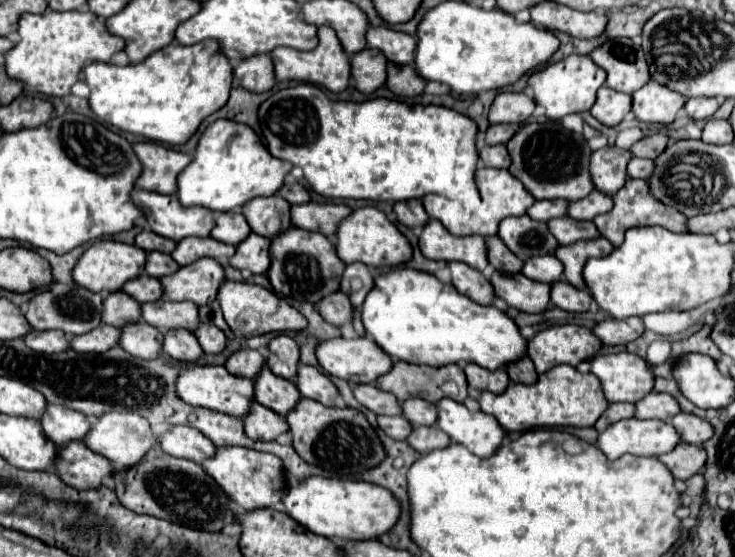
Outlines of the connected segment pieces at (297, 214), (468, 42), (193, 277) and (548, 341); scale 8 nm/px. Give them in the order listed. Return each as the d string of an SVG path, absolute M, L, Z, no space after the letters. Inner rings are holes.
M304 203L292 207L292 223L306 231L318 231L326 237L334 237L342 219L352 213L348 205L334 203Z
M444 1L426 13L418 27L416 69L426 81L450 85L454 93L478 95L516 83L532 69L546 65L560 41L552 31L518 23L502 9L484 11L466 1Z
M198 259L192 265L180 267L174 275L160 279L164 297L170 301L192 301L198 307L216 299L220 285L226 281L224 267L216 259Z
M562 325L562 327L550 327L546 331L540 331L530 343L528 343L528 357L534 361L536 371L544 373L556 365L572 365L576 367L580 361L592 359L602 347L602 341L586 327L578 327L578 325Z

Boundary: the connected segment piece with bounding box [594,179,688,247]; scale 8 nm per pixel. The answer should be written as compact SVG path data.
M628 179L626 185L612 199L614 199L614 209L604 213L604 215L598 215L594 219L594 223L600 231L600 235L604 235L614 247L620 247L620 243L624 241L624 233L630 227L660 225L660 227L664 227L668 231L674 231L674 233L686 233L688 231L688 227L686 227L688 217L682 215L680 211L676 211L674 207L664 207L664 203L658 203L656 199L652 199L652 193L648 191L648 181Z

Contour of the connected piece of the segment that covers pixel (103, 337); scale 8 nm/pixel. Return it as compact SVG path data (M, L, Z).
M104 325L104 327L96 327L86 335L74 337L70 345L74 351L80 351L80 353L100 353L100 351L112 349L118 341L120 341L120 329L112 325Z

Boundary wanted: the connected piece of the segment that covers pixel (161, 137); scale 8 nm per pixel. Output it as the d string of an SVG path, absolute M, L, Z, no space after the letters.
M204 39L196 45L170 43L138 65L120 67L110 63L90 63L84 67L84 79L92 87L90 107L106 123L118 127L120 131L144 135L166 145L184 145L206 117L226 105L232 89L232 65L226 55L220 55L220 43L214 39Z

